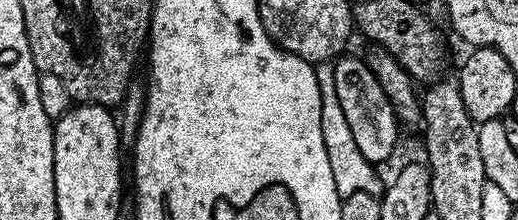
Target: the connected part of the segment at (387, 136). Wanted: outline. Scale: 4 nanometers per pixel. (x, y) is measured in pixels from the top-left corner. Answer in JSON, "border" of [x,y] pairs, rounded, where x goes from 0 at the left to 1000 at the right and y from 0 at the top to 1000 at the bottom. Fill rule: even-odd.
{"border":[[[662,255],[645,286],[647,377],[651,382],[651,455],[658,455],[658,495],[666,505],[666,545],[674,545],[674,582],[681,595],[681,636],[705,727],[718,745],[734,745],[763,682],[770,645],[774,559],[755,486],[751,436],[736,400],[728,345],[695,264]]]}

